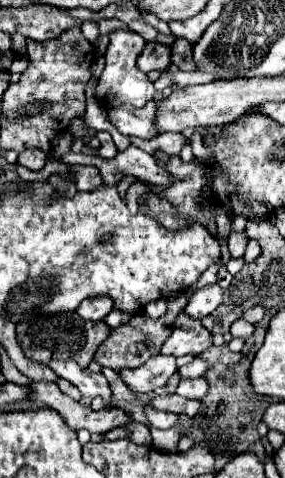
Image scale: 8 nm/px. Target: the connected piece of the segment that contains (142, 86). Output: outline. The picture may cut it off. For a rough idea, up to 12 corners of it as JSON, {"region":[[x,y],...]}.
{"region":[[110,33],[94,97],[102,109],[158,97],[136,67],[146,41]]}

